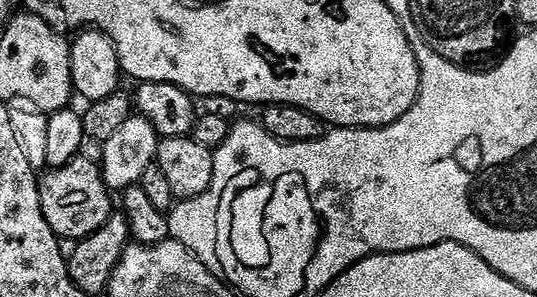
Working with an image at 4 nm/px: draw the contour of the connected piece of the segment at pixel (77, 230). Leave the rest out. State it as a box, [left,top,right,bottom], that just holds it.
[39,153,113,241]

